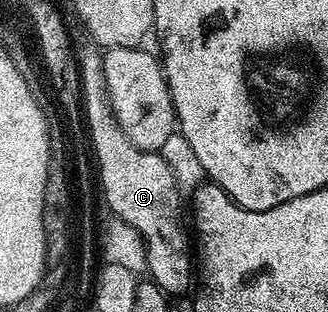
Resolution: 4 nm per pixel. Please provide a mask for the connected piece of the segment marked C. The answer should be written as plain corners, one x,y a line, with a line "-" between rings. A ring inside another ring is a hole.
94,51
80,55
80,107
82,111
86,110
86,127
90,130
90,143
98,158
102,195
110,206
110,215
115,220
126,222
143,239
149,278
167,296
182,295
189,287
191,290
196,275
192,239
187,224
186,227
182,224
183,192
165,157
157,151
145,151
132,145
132,141
122,131
106,92
102,55

